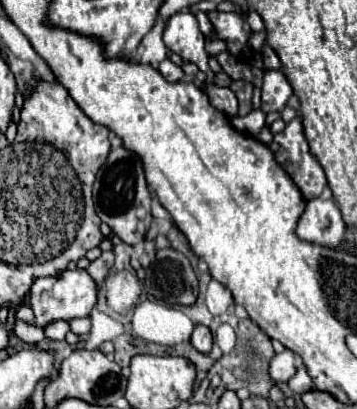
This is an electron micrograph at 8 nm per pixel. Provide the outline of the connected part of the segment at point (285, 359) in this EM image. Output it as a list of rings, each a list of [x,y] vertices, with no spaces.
[[[284,350],[282,354],[276,354],[270,362],[270,376],[274,382],[288,382],[296,374],[294,366],[294,352]]]

